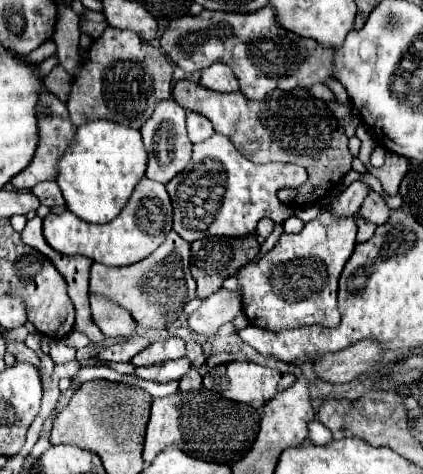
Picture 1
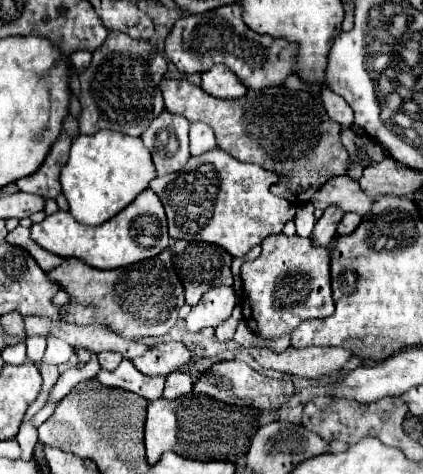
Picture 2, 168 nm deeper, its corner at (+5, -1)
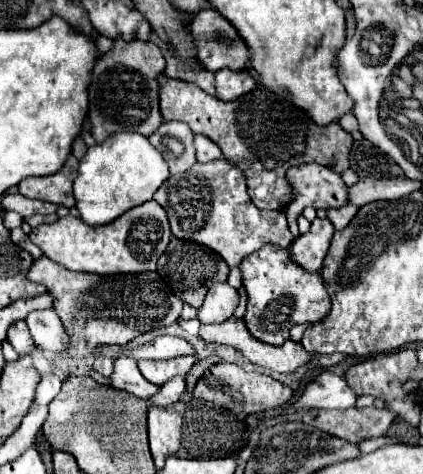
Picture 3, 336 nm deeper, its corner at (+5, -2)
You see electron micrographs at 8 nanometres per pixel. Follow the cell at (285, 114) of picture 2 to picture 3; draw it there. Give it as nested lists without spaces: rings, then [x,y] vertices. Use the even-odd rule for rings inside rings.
[[[160,75],[158,83],[162,117],[166,121],[184,121],[194,133],[210,137],[222,149],[224,159],[246,173],[250,199],[262,209],[282,209],[292,203],[294,187],[286,179],[290,167],[320,163],[336,173],[348,169],[348,153],[352,147],[348,131],[344,131],[338,123],[324,127],[316,125],[306,111],[294,107],[288,99],[282,99],[264,87],[256,87],[248,95],[226,103],[204,93],[194,83],[170,79],[166,75]]]

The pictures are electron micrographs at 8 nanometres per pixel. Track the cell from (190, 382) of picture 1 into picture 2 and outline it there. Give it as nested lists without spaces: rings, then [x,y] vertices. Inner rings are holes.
[[[188,372],[168,374],[166,386],[164,386],[164,394],[162,394],[166,400],[174,400],[174,398],[190,394],[190,392],[192,392],[192,378],[190,378]]]

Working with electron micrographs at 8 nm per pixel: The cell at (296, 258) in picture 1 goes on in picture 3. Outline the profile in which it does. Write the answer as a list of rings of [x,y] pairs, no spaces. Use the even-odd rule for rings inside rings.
[[[266,245],[260,251],[248,255],[240,263],[240,271],[244,289],[248,293],[248,309],[244,321],[252,337],[262,343],[282,345],[294,325],[322,321],[332,309],[322,275],[318,271],[306,271],[296,261],[292,261],[290,247]]]

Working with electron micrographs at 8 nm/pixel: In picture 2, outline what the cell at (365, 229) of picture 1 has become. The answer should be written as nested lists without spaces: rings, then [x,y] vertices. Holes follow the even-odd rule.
[[[346,212],[346,214],[342,216],[342,222],[338,224],[338,234],[350,234],[350,232],[354,232],[360,220],[362,220],[360,214],[356,214],[356,212]]]

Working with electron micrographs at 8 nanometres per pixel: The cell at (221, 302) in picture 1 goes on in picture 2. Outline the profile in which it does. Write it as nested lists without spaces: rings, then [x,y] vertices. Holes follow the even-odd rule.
[[[216,286],[208,290],[200,304],[192,308],[190,316],[186,318],[186,328],[190,332],[200,332],[206,326],[216,328],[220,322],[230,318],[236,306],[236,294],[232,286]]]

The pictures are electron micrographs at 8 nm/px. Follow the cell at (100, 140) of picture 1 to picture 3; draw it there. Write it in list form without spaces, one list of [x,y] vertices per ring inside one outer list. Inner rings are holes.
[[[114,133],[104,143],[96,143],[88,147],[84,157],[78,165],[78,177],[74,179],[74,197],[76,197],[76,209],[80,211],[80,217],[88,225],[106,225],[132,209],[134,205],[140,205],[144,201],[150,201],[154,191],[168,179],[168,167],[162,155],[148,143],[146,137],[138,133]]]

